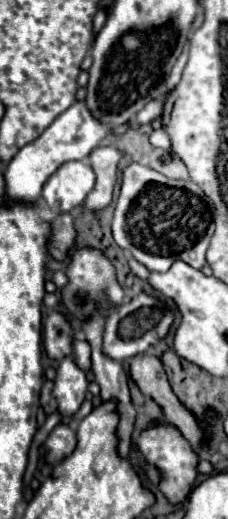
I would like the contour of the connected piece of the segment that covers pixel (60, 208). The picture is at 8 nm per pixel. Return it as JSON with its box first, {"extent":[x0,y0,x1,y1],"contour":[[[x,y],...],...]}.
{"extent":[42,162,96,214],"contour":[[[66,162],[44,184],[42,198],[54,214],[70,212],[84,202],[94,188],[94,180],[96,176],[88,162]]]}

